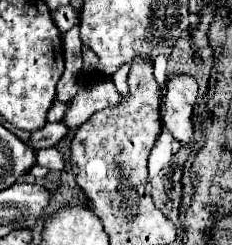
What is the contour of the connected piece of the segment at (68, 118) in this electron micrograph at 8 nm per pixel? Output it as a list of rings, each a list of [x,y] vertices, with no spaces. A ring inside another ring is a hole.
[[[109,79],[85,85],[83,89],[79,89],[77,95],[79,97],[75,97],[69,103],[67,113],[61,119],[61,123],[71,131],[75,131],[83,121],[87,121],[87,117],[91,117],[93,111],[99,111],[99,109],[105,109],[109,105],[115,105],[117,99],[119,99],[117,89],[115,89],[113,81],[109,81]]]

